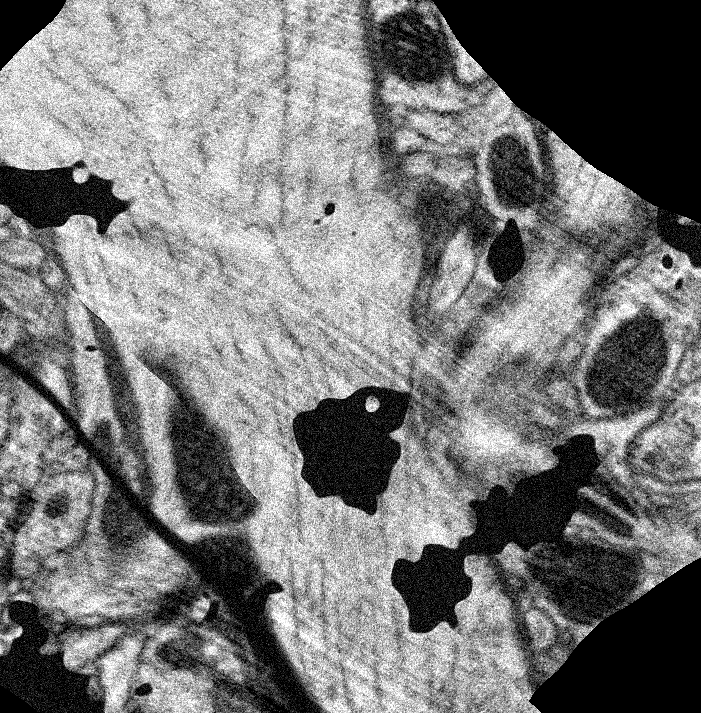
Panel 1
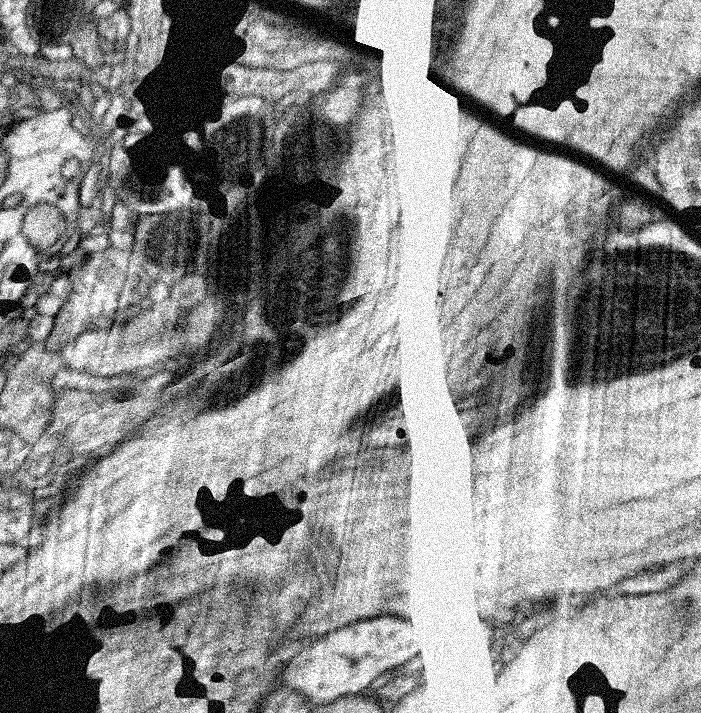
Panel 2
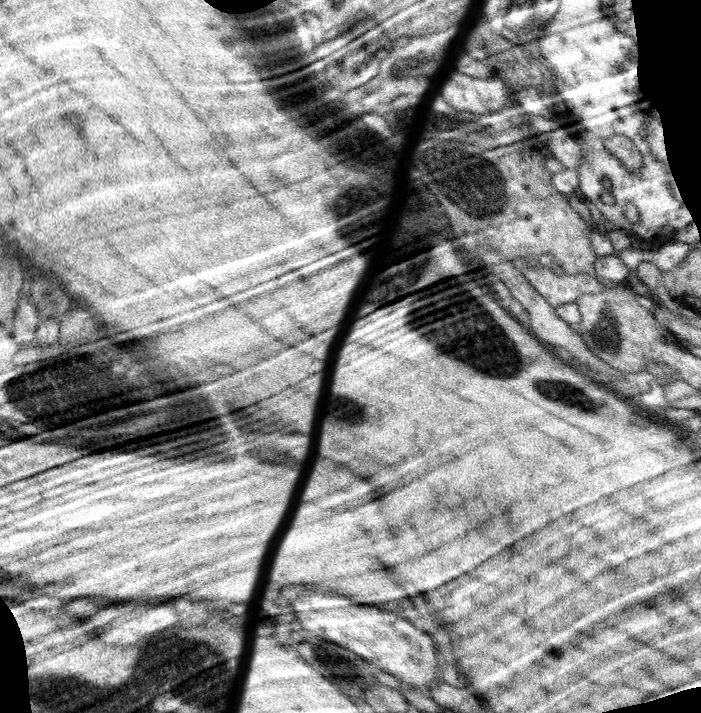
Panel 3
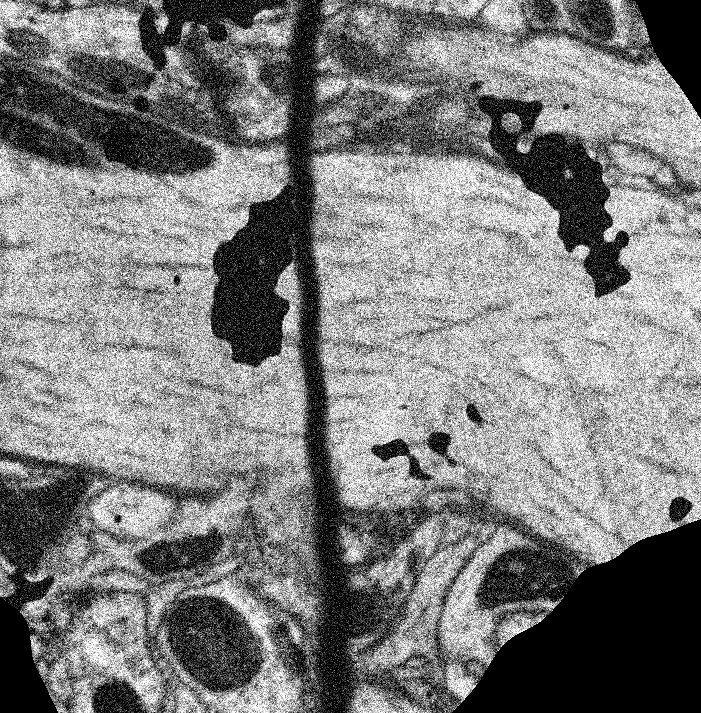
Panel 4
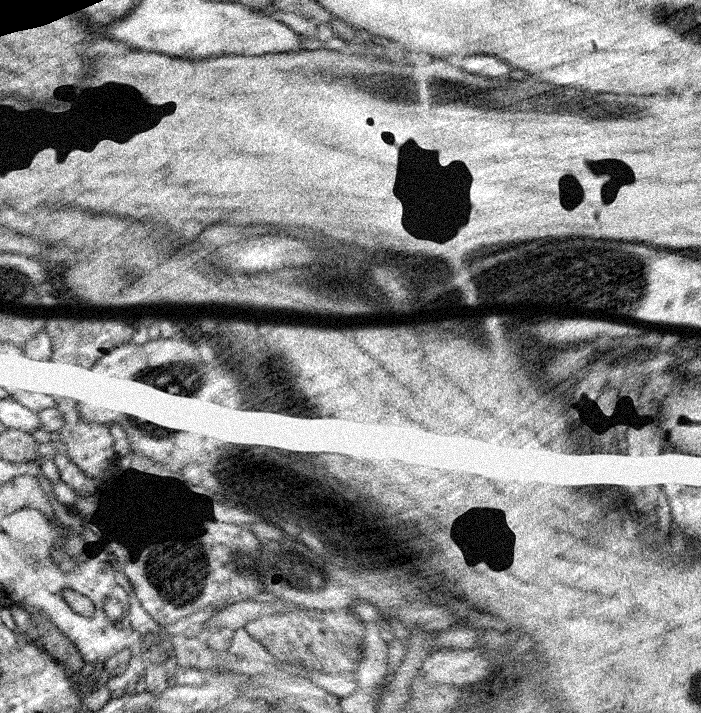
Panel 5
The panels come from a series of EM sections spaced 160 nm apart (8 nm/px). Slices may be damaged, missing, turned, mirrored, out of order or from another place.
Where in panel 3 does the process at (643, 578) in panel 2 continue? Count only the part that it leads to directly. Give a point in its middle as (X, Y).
(132, 625)

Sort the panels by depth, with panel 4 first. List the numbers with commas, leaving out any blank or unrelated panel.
4, 1, 3, 2, 5

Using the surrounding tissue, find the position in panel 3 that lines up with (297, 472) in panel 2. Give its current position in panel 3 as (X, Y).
(436, 459)

